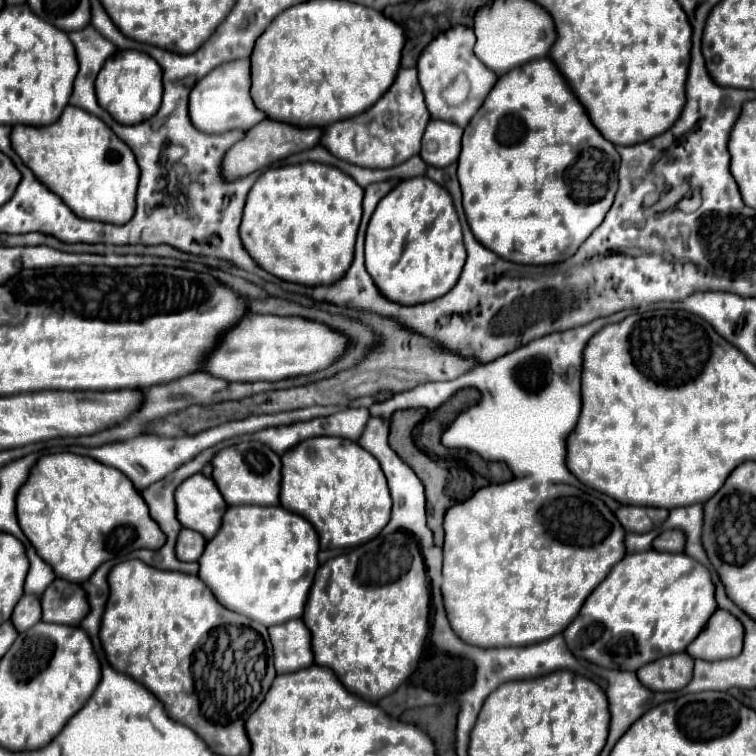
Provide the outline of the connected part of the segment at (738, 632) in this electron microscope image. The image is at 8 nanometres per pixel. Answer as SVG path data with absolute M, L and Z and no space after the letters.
M716 610L686 652L694 660L722 660L740 654L742 642L744 628L740 622L726 610Z

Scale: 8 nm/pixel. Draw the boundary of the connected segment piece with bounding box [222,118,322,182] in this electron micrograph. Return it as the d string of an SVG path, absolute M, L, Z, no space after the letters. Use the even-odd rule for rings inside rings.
M262 120L260 124L252 126L246 136L236 142L222 158L222 178L226 180L238 180L244 178L260 168L266 168L278 160L284 160L292 154L298 154L302 150L308 150L312 146L318 144L322 130L320 128L298 128L298 126L290 126L290 124L282 124L282 122L274 122L274 120ZM288 154L288 156L282 156Z

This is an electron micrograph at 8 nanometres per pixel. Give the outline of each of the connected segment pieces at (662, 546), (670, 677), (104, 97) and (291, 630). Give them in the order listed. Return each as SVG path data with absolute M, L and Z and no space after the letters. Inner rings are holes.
M668 530L656 536L652 548L658 552L682 552L684 550L684 534L680 530Z
M674 654L636 670L640 684L652 692L682 690L692 678L694 660L688 654Z
M120 50L108 58L96 78L96 98L100 106L120 124L140 124L156 110L162 102L162 70L154 58L138 50Z
M290 620L286 624L278 624L268 628L272 650L274 650L274 666L278 674L296 672L312 666L312 648L310 648L310 632L302 620Z

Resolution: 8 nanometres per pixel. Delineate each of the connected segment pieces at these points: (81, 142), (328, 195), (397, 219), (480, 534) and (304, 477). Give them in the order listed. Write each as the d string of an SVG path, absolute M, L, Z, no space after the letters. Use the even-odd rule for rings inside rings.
M66 106L64 114L52 126L14 126L10 140L20 160L46 188L52 188L78 218L126 224L134 216L140 174L136 158L94 114Z
M318 162L266 170L244 206L240 240L268 274L304 286L328 286L342 278L354 258L364 190L342 170Z
M426 176L402 180L376 206L366 230L366 270L390 302L416 306L448 294L462 272L466 250L450 194Z
M514 478L474 492L466 502L444 514L442 598L448 622L456 636L478 648L530 646L568 628L588 594L624 558L624 528L594 494L568 484Z
M320 436L296 444L282 456L280 504L314 526L322 550L334 550L376 538L390 520L392 498L386 476L372 454L352 440ZM308 446L318 448L316 456L306 454Z

